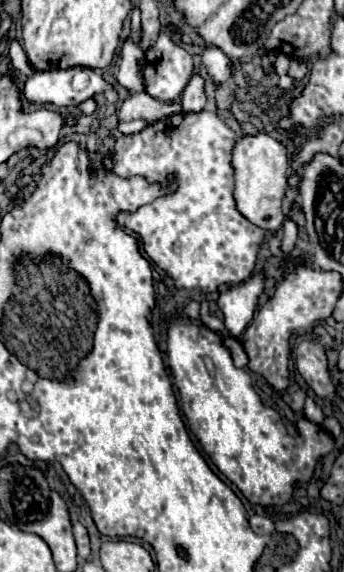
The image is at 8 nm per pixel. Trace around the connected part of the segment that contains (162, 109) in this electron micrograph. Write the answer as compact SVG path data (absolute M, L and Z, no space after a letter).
M140 92L140 94L128 94L124 100L122 100L122 106L118 110L118 120L120 122L130 122L132 120L146 120L146 122L152 122L152 120L160 120L162 116L172 116L172 114L178 114L182 112L180 104L178 102L158 102L154 100L152 96L148 96L146 92Z

